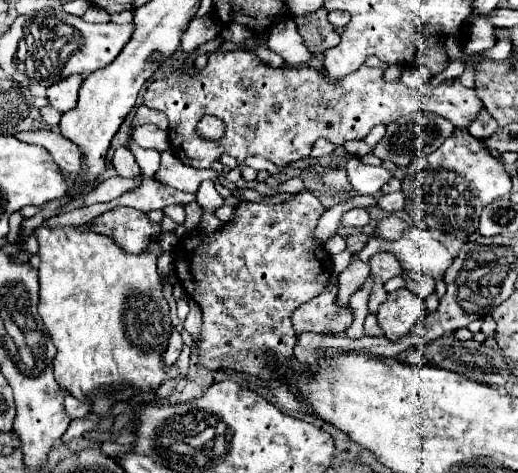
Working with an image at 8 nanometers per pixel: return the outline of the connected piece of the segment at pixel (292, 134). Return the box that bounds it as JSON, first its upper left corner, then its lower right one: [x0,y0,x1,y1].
[145,51,485,169]

